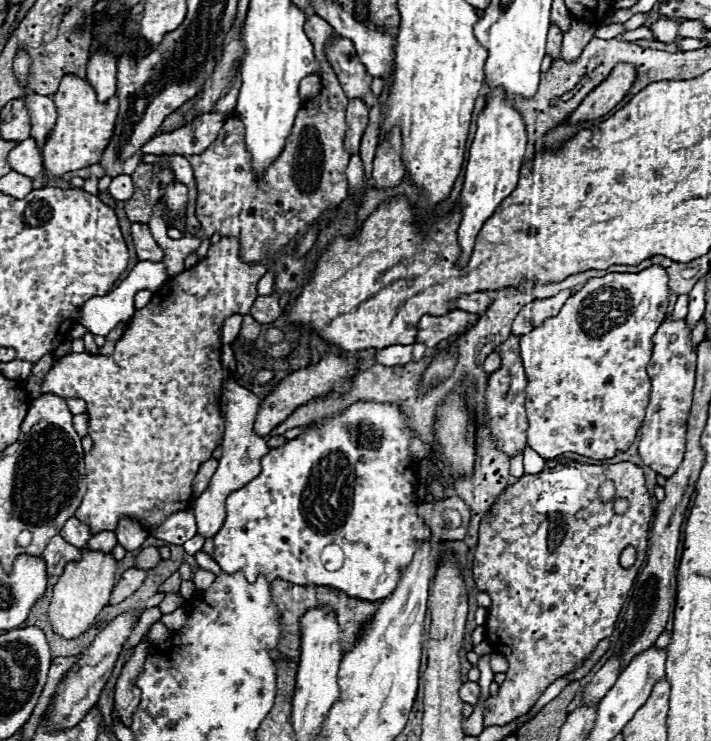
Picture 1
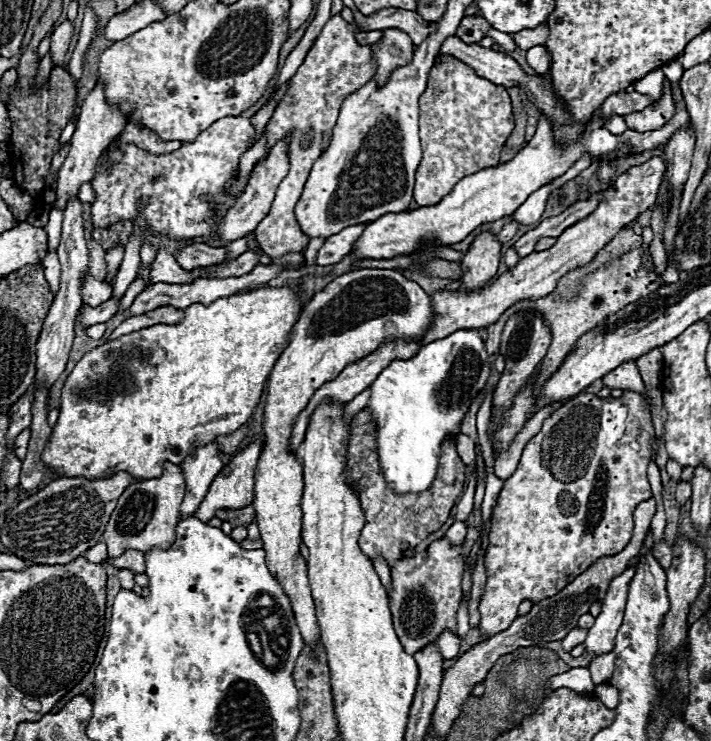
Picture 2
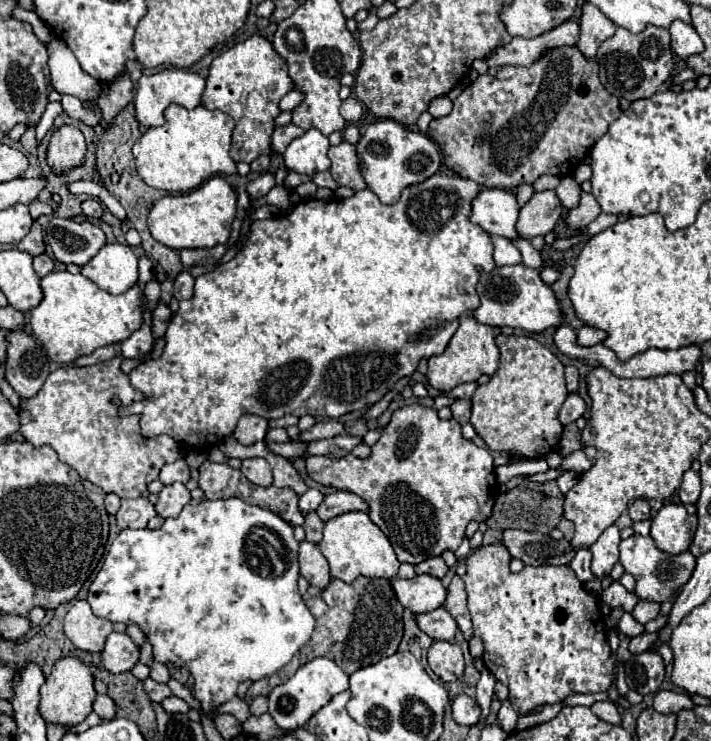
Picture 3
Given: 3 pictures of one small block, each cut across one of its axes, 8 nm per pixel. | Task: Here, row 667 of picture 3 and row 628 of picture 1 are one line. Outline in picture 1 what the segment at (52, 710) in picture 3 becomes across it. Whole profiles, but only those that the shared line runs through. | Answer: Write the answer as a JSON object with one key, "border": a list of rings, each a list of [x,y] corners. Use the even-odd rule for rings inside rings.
{"border":[[[82,548],[82,556],[76,562],[68,562],[62,576],[58,578],[54,586],[54,596],[50,602],[50,622],[54,632],[60,636],[80,636],[94,624],[94,618],[98,612],[108,604],[110,590],[114,588],[114,576],[116,576],[118,560],[100,550],[86,550]]]}

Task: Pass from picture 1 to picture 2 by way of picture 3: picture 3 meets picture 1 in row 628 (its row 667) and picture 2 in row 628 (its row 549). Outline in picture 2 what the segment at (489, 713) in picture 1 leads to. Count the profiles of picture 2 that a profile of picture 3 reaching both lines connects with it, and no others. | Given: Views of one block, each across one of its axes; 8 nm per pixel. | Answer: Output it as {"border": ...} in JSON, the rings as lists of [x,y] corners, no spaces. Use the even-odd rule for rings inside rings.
{"border":[[[624,390],[620,398],[606,400],[596,394],[582,392],[562,404],[552,418],[544,422],[542,430],[524,446],[514,474],[504,480],[504,488],[494,510],[488,550],[484,554],[486,586],[478,606],[480,632],[490,638],[506,630],[518,616],[520,602],[532,600],[536,604],[550,598],[588,570],[598,558],[614,556],[624,550],[634,530],[634,508],[642,500],[652,498],[646,468],[652,460],[654,438],[650,406],[642,394],[632,390]]]}

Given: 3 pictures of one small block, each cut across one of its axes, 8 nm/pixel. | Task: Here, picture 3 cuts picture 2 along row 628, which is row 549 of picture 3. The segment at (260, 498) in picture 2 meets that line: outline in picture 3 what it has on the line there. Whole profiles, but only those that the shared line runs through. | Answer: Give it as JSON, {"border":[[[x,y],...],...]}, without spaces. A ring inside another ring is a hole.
{"border":[[[300,542],[300,576],[308,580],[308,584],[316,588],[326,588],[330,584],[330,570],[328,562],[318,550],[316,544]]]}

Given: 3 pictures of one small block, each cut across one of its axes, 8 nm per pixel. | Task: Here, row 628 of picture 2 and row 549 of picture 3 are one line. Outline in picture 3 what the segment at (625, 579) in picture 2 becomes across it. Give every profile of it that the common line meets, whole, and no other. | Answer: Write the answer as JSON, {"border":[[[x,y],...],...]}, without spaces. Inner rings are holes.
{"border":[[[608,526],[602,536],[590,546],[592,552],[592,574],[596,578],[604,578],[610,574],[612,566],[618,562],[618,544],[620,544],[620,530],[616,526]]]}

